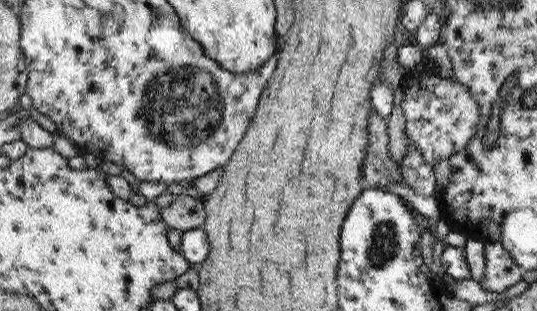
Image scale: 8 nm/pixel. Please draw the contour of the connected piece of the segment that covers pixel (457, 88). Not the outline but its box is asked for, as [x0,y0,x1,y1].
[401,78,481,166]

